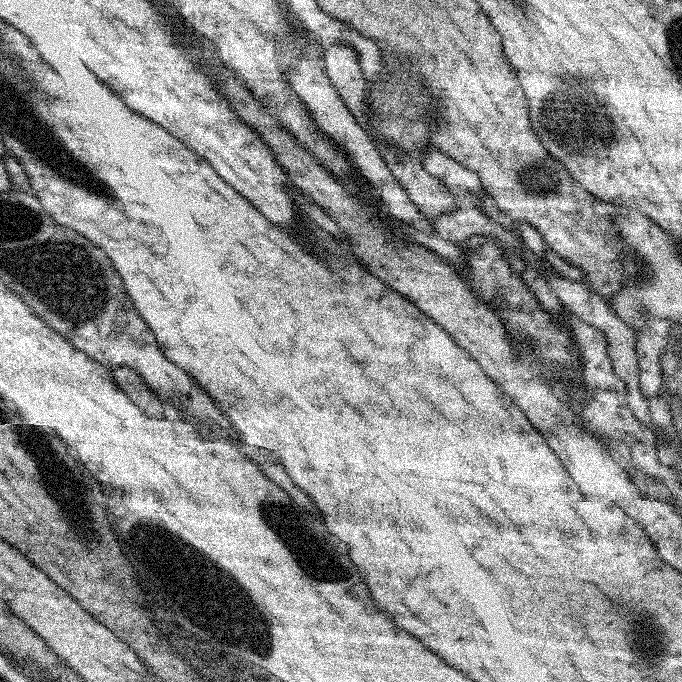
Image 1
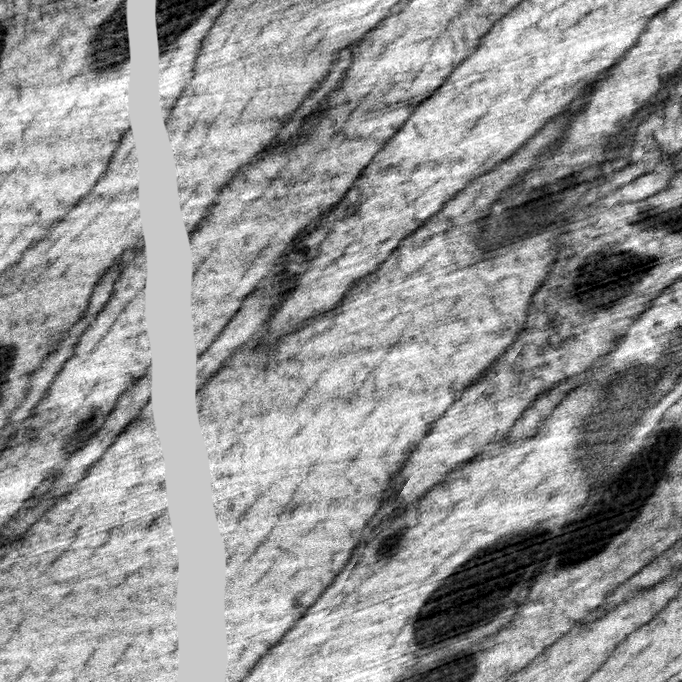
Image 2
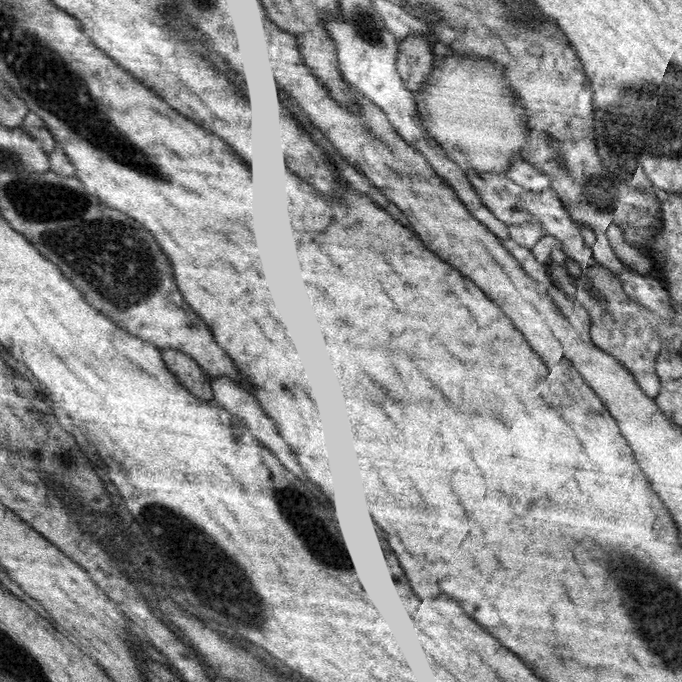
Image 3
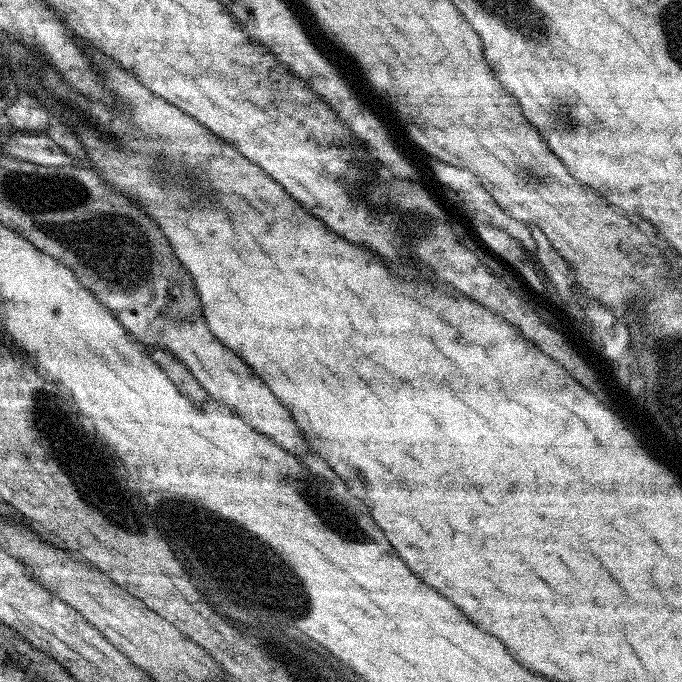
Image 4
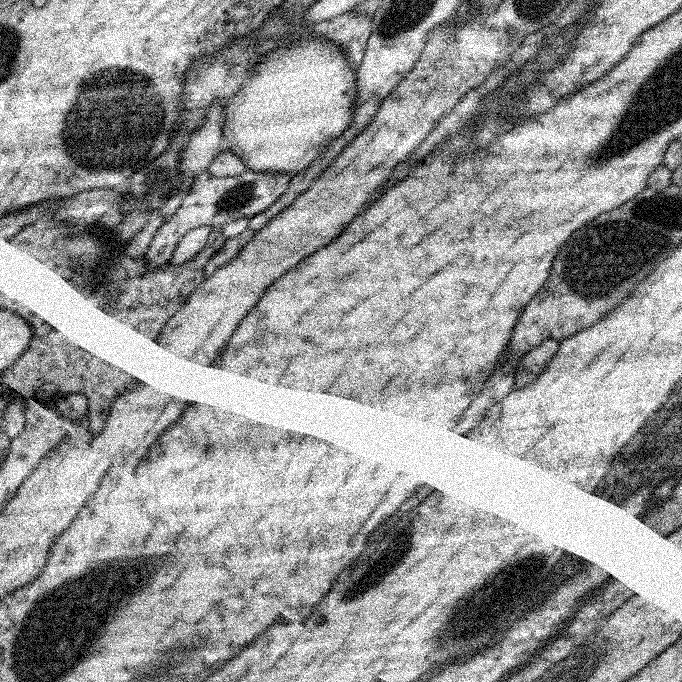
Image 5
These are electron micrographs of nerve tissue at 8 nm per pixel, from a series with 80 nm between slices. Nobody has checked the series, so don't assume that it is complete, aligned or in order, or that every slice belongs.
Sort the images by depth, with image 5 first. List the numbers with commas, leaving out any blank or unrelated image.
5, 3, 1, 4, 2

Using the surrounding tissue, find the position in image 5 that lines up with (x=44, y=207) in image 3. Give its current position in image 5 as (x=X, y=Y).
(x=672, y=213)

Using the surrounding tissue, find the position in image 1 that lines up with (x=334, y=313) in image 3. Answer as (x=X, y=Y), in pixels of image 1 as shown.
(x=267, y=319)

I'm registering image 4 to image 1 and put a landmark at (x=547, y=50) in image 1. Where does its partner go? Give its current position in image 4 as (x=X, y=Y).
(x=536, y=46)

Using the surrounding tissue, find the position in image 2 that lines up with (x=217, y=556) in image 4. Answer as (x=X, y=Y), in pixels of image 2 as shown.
(x=498, y=584)

